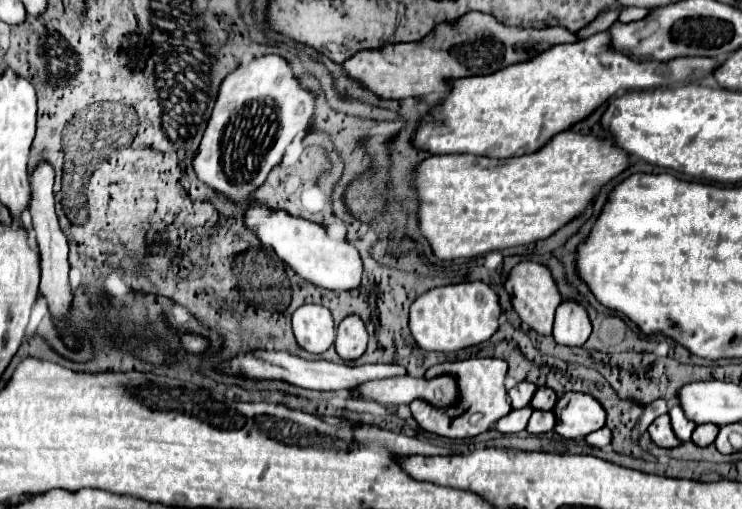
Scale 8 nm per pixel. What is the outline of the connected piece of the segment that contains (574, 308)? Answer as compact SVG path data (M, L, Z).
M561 303L555 313L553 339L559 345L581 347L591 335L591 321L587 311L577 303Z

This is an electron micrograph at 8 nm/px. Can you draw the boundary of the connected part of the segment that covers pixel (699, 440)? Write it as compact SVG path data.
M697 425L695 431L693 431L691 441L695 445L699 445L699 447L707 447L707 445L711 445L715 441L717 433L719 433L717 425Z

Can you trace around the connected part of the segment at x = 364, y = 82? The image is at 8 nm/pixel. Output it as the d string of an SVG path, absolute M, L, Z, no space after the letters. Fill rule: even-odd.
M471 11L457 21L445 21L415 43L393 43L381 49L361 49L349 61L341 65L343 73L357 81L363 89L371 91L381 99L405 99L421 97L427 93L445 93L447 79L459 79L469 75L489 75L507 65L533 59L541 51L559 43L577 41L575 33L565 27L545 29L523 29L507 27L487 13Z

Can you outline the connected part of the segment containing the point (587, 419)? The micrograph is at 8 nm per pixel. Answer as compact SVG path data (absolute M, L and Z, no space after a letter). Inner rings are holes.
M565 393L555 409L555 431L565 439L577 439L593 433L595 429L601 429L605 425L605 409L587 393Z

